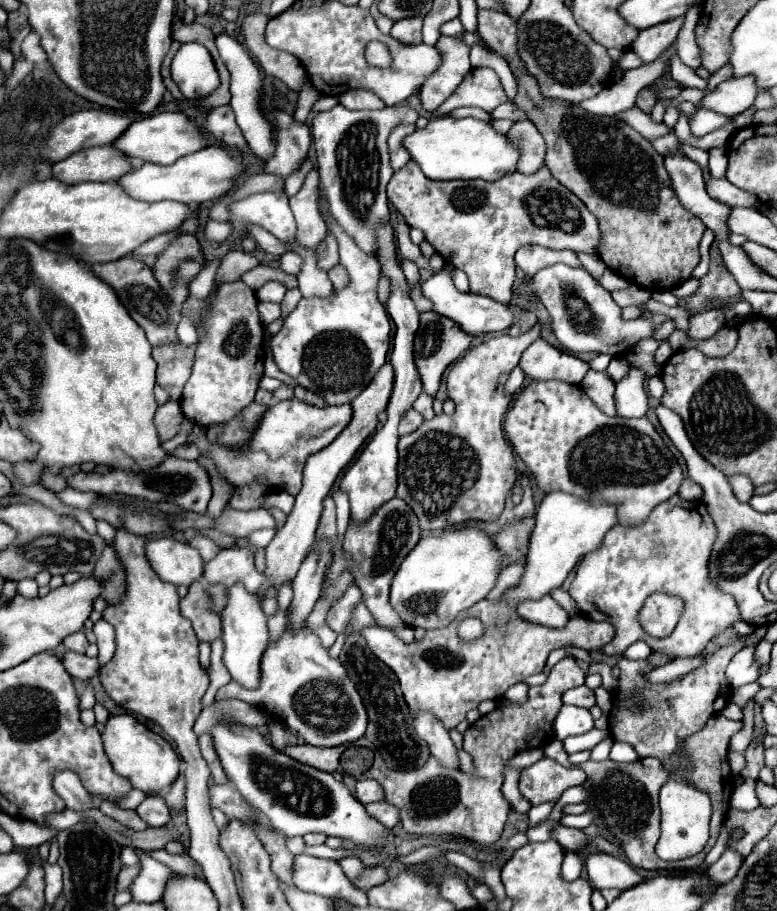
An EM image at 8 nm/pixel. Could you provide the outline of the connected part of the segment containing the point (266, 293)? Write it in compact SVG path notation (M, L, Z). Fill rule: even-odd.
M268 282L260 290L256 290L258 300L270 300L270 302L278 302L278 304L282 302L284 294L286 294L286 288L280 286L280 282Z

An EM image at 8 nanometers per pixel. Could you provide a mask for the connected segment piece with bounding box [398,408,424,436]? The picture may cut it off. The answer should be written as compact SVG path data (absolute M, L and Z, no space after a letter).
M410 408L408 412L406 412L406 416L400 420L400 426L398 426L398 434L400 436L404 436L404 434L410 434L410 432L414 432L420 424L424 422L424 418L414 410L414 408Z

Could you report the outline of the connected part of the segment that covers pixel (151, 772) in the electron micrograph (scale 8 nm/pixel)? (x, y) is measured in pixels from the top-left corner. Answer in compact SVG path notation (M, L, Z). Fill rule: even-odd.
M116 714L110 716L106 722L106 728L102 732L104 750L116 770L116 774L130 780L130 784L146 794L154 792L160 794L162 790L168 790L172 782L180 774L180 756L176 750L166 742L162 736L150 732L144 724L140 724L132 714Z

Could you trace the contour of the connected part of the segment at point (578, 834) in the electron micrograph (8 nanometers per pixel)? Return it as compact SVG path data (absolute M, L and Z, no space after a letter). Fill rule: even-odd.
M558 826L558 828L554 830L554 840L556 840L558 844L562 844L562 848L568 850L568 852L580 854L580 848L582 848L582 844L584 844L584 838L586 838L586 834L584 834L582 830L578 830L578 828Z

